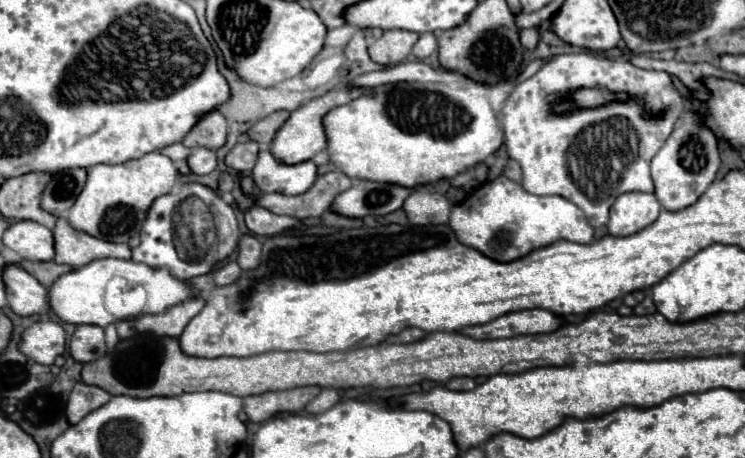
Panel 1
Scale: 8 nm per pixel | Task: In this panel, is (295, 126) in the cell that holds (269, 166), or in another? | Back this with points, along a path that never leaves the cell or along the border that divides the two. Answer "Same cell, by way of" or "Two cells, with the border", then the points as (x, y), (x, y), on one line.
Two cells, with the border (269, 148), (270, 152), (273, 152), (273, 155), (278, 160), (284, 162), (284, 164), (299, 164), (300, 162), (306, 162), (306, 160), (316, 160)

